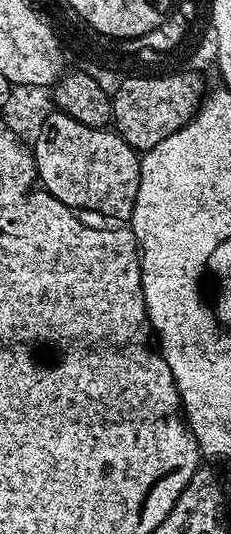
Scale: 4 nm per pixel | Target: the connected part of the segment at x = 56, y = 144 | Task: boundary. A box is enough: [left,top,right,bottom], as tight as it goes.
[32,110,142,222]

